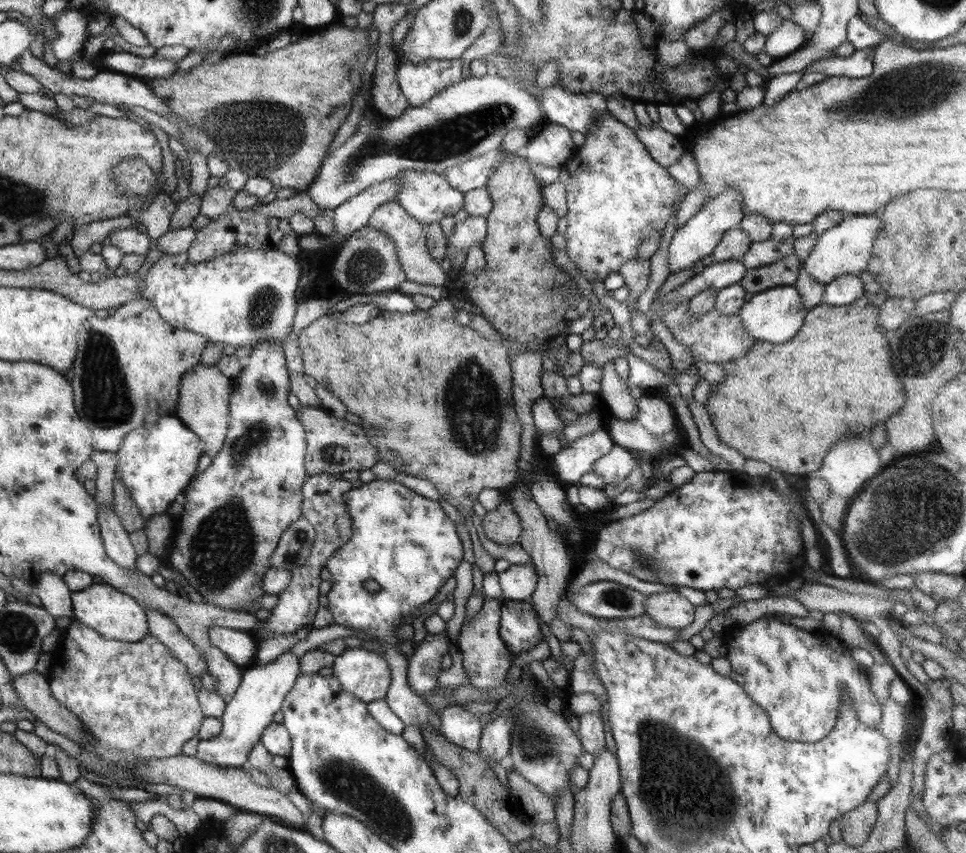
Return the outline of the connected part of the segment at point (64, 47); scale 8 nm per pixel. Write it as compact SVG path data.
M67 8L54 20L58 39L51 40L55 57L60 61L71 59L76 52L82 52L88 24L87 16L81 9Z

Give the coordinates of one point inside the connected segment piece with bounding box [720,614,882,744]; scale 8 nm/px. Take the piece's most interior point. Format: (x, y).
(799, 678)

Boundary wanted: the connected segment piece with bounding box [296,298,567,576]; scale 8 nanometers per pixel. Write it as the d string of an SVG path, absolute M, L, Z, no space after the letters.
M446 298L436 301L425 311L380 310L378 316L362 325L336 321L326 314L308 325L296 340L302 352L304 373L346 405L350 417L365 429L370 444L377 448L380 461L391 463L392 455L396 455L402 459L406 475L425 478L434 484L443 500L452 504L464 517L472 540L475 564L484 576L495 572L495 560L482 548L470 515L481 490L495 488L504 491L519 480L523 428L512 397L512 352L547 353L566 346L566 336L559 335L532 351L507 339L486 340L468 325L457 322L453 302Z

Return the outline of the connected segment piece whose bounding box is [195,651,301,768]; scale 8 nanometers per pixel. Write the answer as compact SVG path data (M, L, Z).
M286 651L273 662L266 665L253 664L250 668L243 670L241 683L236 692L231 696L230 702L226 703L224 714L222 714L222 732L210 740L198 743L196 757L204 762L223 767L246 768L247 756L252 747L260 742L265 728L274 720L274 714L281 709L285 696L294 686L295 680L301 673L299 658L292 652Z

